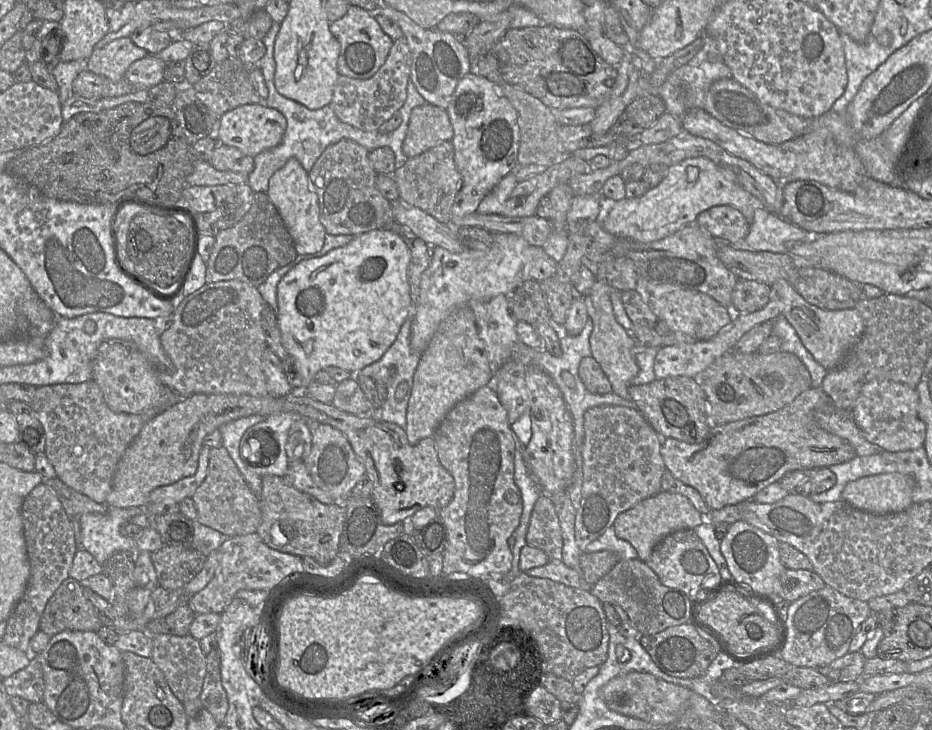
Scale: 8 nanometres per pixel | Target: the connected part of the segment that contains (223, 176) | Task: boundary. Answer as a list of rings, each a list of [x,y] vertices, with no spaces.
[[[194,160],[194,169],[186,179],[187,186],[240,185],[248,182],[249,174],[216,170],[209,162]]]

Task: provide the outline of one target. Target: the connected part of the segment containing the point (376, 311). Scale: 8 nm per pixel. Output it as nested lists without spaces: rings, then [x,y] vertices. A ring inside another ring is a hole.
[[[377,229],[355,236],[346,246],[335,248],[324,256],[303,260],[284,275],[277,286],[278,308],[276,318],[282,344],[289,356],[293,357],[298,365],[302,377],[300,390],[305,392],[308,385],[314,381],[315,374],[327,367],[337,367],[351,373],[357,373],[384,355],[395,341],[402,324],[412,315],[412,300],[407,277],[410,260],[410,250],[398,234],[389,229]]]

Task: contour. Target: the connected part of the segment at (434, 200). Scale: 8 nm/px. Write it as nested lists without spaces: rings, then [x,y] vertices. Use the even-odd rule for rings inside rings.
[[[452,140],[443,141],[416,157],[408,158],[404,165],[395,169],[393,178],[398,186],[399,199],[443,224],[450,222],[452,206],[462,186],[461,174],[454,163]]]

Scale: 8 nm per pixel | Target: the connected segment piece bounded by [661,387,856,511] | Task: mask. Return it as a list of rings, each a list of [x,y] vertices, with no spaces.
[[[810,388],[790,404],[761,416],[713,424],[700,443],[661,439],[661,455],[674,478],[694,488],[711,511],[737,505],[795,470],[829,468],[852,460],[854,448],[844,439],[822,429],[816,419],[818,407],[832,404],[822,388]]]

